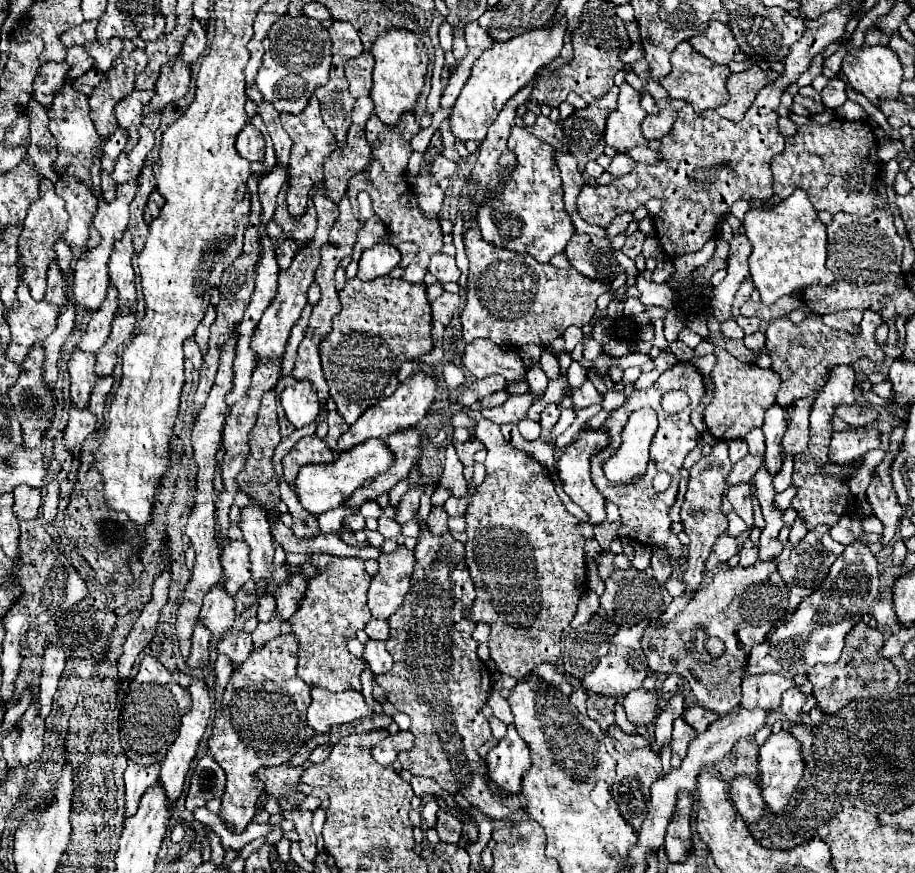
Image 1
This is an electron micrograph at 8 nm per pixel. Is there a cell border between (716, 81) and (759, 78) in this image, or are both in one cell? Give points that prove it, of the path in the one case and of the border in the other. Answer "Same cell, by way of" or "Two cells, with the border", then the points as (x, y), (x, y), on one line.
Two cells, with the border (716, 109), (718, 106), (721, 106), (723, 103), (726, 103), (727, 99), (729, 99), (729, 92), (726, 88), (726, 84), (728, 78), (733, 74)

